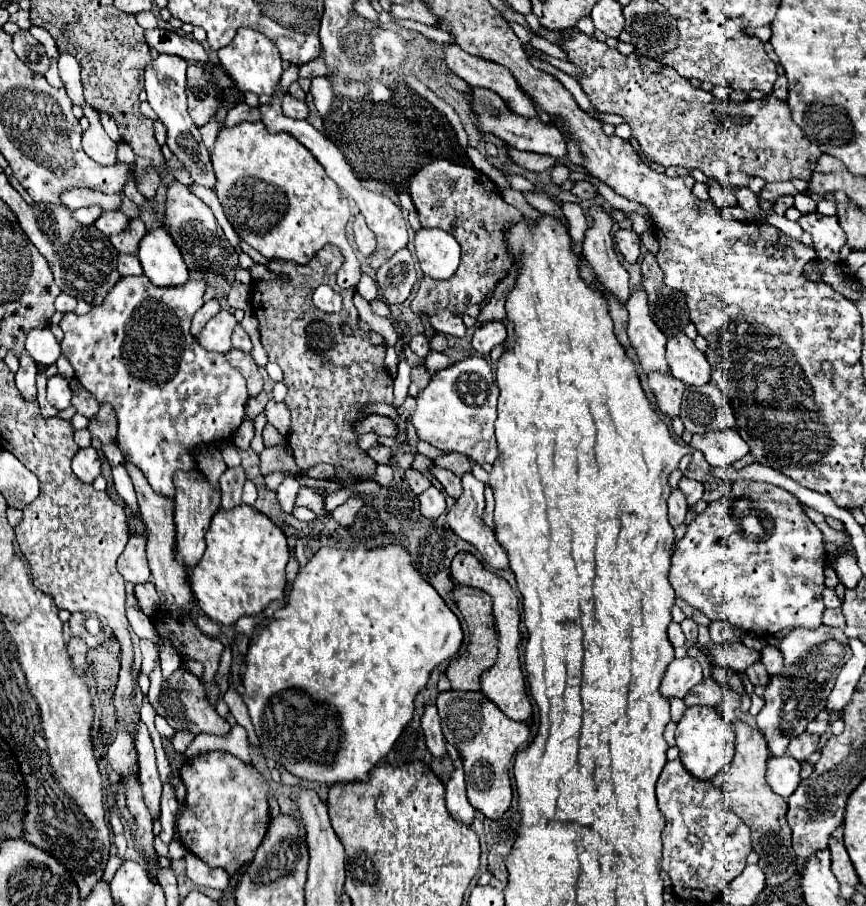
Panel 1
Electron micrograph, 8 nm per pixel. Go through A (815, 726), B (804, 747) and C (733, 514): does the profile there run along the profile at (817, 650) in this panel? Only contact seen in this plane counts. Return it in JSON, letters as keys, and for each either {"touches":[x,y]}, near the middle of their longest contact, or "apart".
{"A":{"touches":[814,718]},"B":{"touches":[791,739]},"C":{"touches":[808,628]}}

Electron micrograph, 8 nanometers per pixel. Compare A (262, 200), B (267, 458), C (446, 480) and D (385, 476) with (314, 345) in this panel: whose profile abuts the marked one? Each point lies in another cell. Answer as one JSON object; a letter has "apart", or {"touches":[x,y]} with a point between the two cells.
{"A":{"touches":[315,254]},"B":{"touches":[293,455]},"C":"apart","D":{"touches":[371,473]}}

